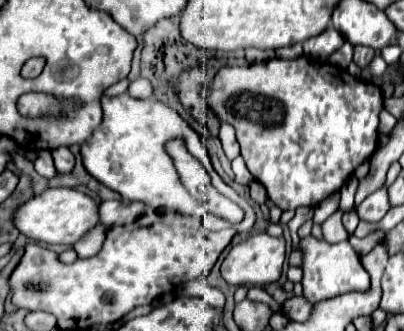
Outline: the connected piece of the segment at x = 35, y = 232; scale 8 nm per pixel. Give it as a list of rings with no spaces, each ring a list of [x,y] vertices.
[[[48,188],[30,202],[22,204],[16,212],[16,228],[32,240],[46,244],[74,246],[92,228],[100,224],[100,202],[74,188]]]

